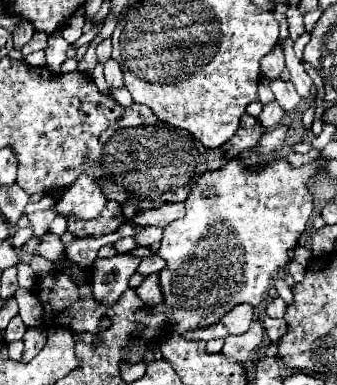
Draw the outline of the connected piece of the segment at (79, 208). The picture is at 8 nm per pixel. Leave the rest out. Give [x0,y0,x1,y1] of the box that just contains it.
[55,175,107,219]

